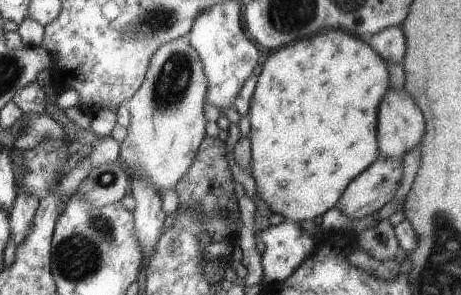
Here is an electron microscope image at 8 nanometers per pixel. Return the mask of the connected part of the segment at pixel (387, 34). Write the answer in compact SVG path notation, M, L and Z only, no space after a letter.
M402 26L387 27L375 34L366 35L363 39L387 66L402 65L405 54Z

